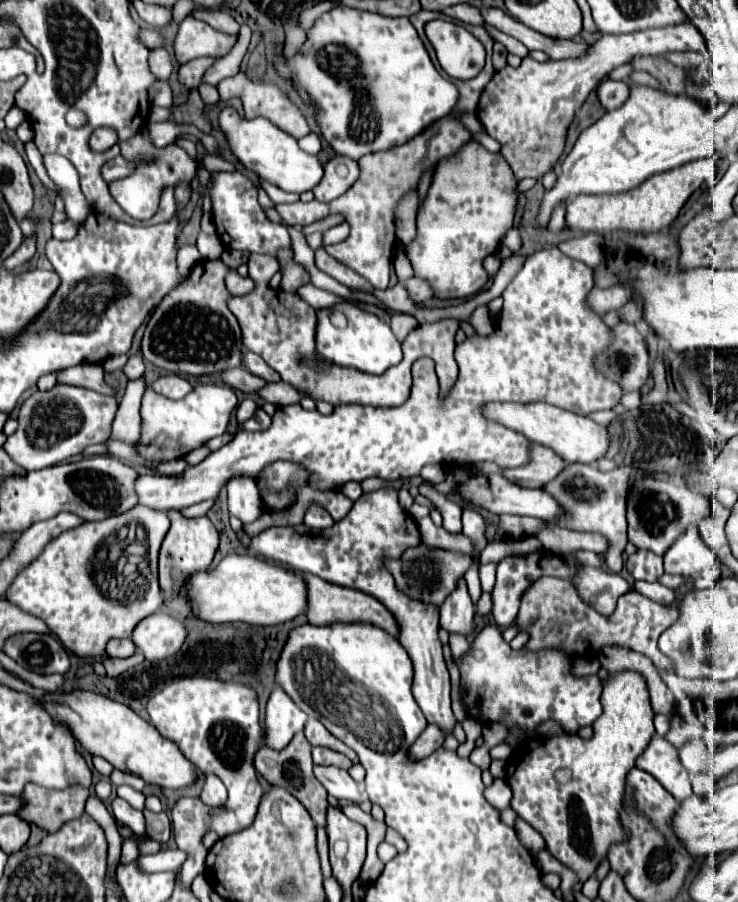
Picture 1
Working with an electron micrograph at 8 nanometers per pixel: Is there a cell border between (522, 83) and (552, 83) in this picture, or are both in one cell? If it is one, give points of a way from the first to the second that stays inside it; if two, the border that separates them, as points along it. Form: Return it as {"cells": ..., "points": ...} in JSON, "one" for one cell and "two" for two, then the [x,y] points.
{"cells":"one","points":[[540,97]]}

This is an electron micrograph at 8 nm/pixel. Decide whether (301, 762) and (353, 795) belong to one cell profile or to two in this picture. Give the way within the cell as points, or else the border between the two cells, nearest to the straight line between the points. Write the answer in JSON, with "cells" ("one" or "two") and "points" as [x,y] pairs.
{"cells":"two","points":[[314,765],[314,775],[317,777],[318,783],[321,783],[322,787],[325,787],[325,790],[328,792],[328,795]]}

